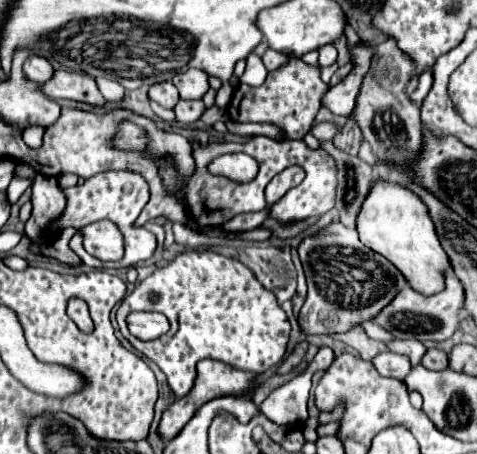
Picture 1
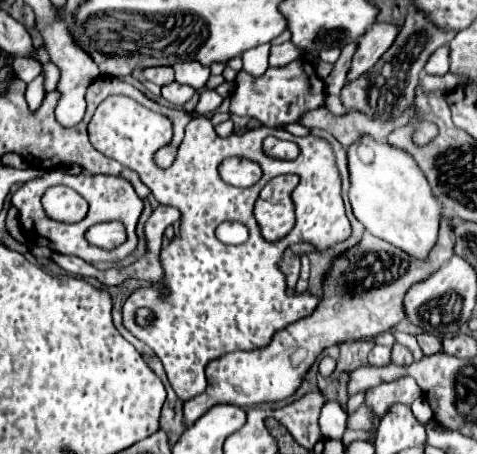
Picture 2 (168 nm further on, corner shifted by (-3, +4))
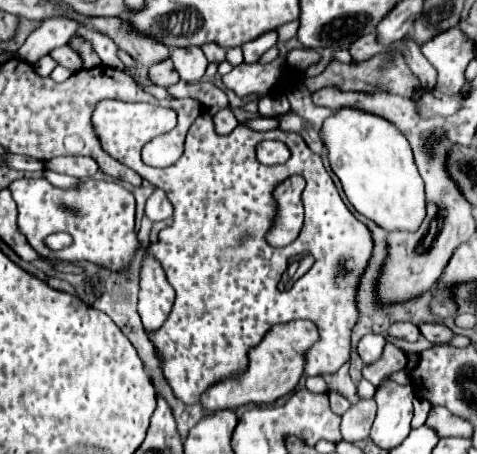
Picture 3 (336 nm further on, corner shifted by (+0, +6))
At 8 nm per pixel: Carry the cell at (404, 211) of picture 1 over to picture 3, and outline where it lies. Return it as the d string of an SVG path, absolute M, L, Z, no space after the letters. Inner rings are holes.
M342 108L332 118L328 118L324 122L322 140L328 150L330 166L332 166L334 174L340 178L344 194L356 212L360 212L362 216L376 222L380 228L384 228L388 232L394 232L394 230L416 232L418 230L418 226L426 218L424 182L422 182L422 178L416 170L416 164L412 160L410 144L406 142L406 136L400 130L396 130L390 122L386 122L380 116L374 116L374 114L368 114L362 110Z

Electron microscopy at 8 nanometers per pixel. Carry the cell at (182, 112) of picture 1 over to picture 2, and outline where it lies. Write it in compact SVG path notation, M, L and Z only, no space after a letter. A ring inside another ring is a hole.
M171 82L171 84L161 86L161 96L163 96L167 102L175 104L175 106L183 106L193 94L195 94L195 90L189 88L189 86L185 86L185 84Z

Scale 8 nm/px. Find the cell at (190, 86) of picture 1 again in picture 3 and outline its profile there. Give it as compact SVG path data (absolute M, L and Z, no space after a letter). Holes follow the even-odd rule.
M176 48L170 54L170 60L174 62L174 70L180 74L180 80L184 82L198 82L208 66L208 60L200 48Z

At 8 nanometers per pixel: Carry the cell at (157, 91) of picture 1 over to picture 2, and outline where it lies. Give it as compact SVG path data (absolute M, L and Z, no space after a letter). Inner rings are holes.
M151 66L151 68L143 68L143 76L147 80L155 82L157 86L169 84L169 80L175 80L171 66Z

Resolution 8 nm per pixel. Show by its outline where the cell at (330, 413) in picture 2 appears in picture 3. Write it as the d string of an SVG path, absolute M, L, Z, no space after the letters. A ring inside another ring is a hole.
M330 392L330 406L336 414L344 414L350 408L350 402L344 396L340 396L336 392Z

